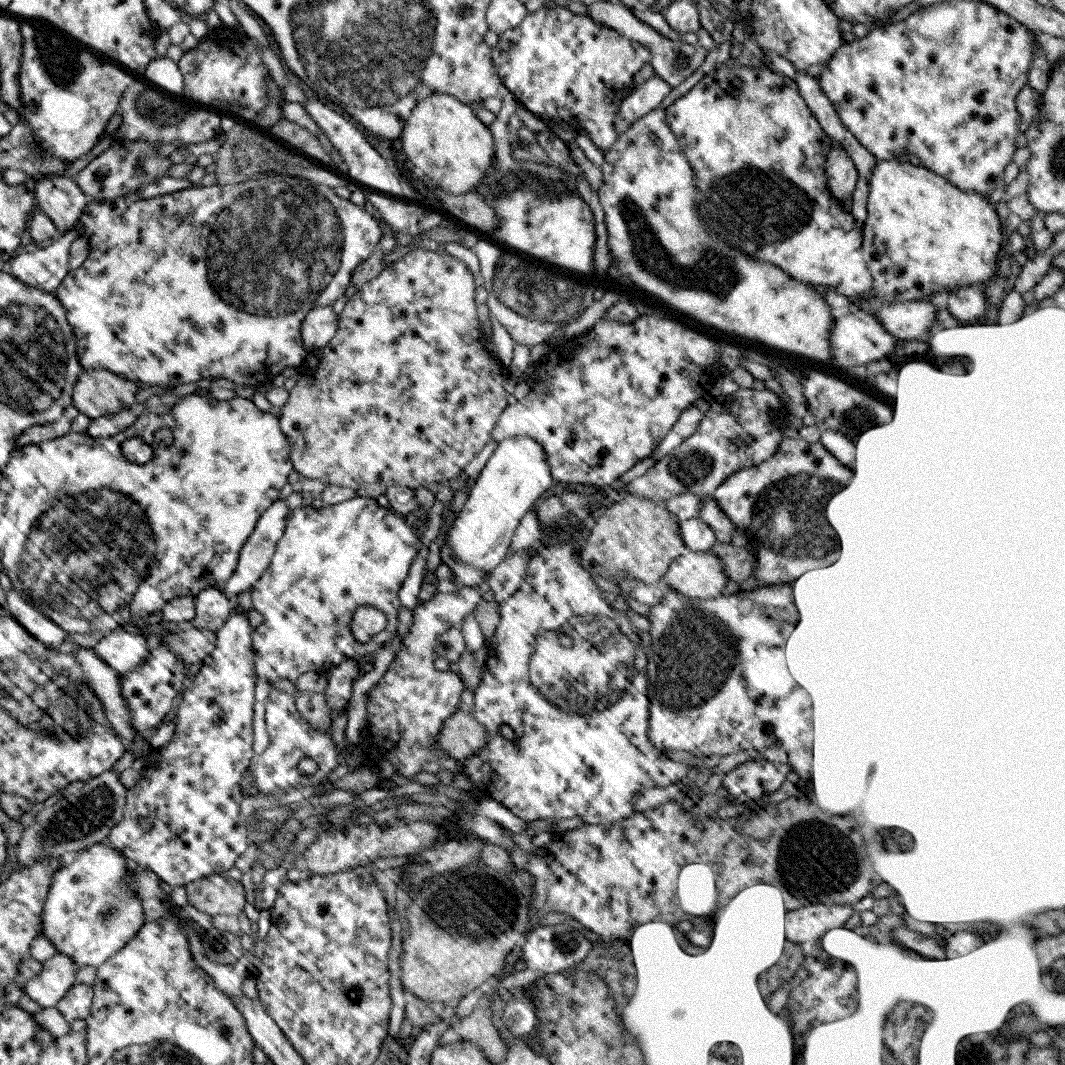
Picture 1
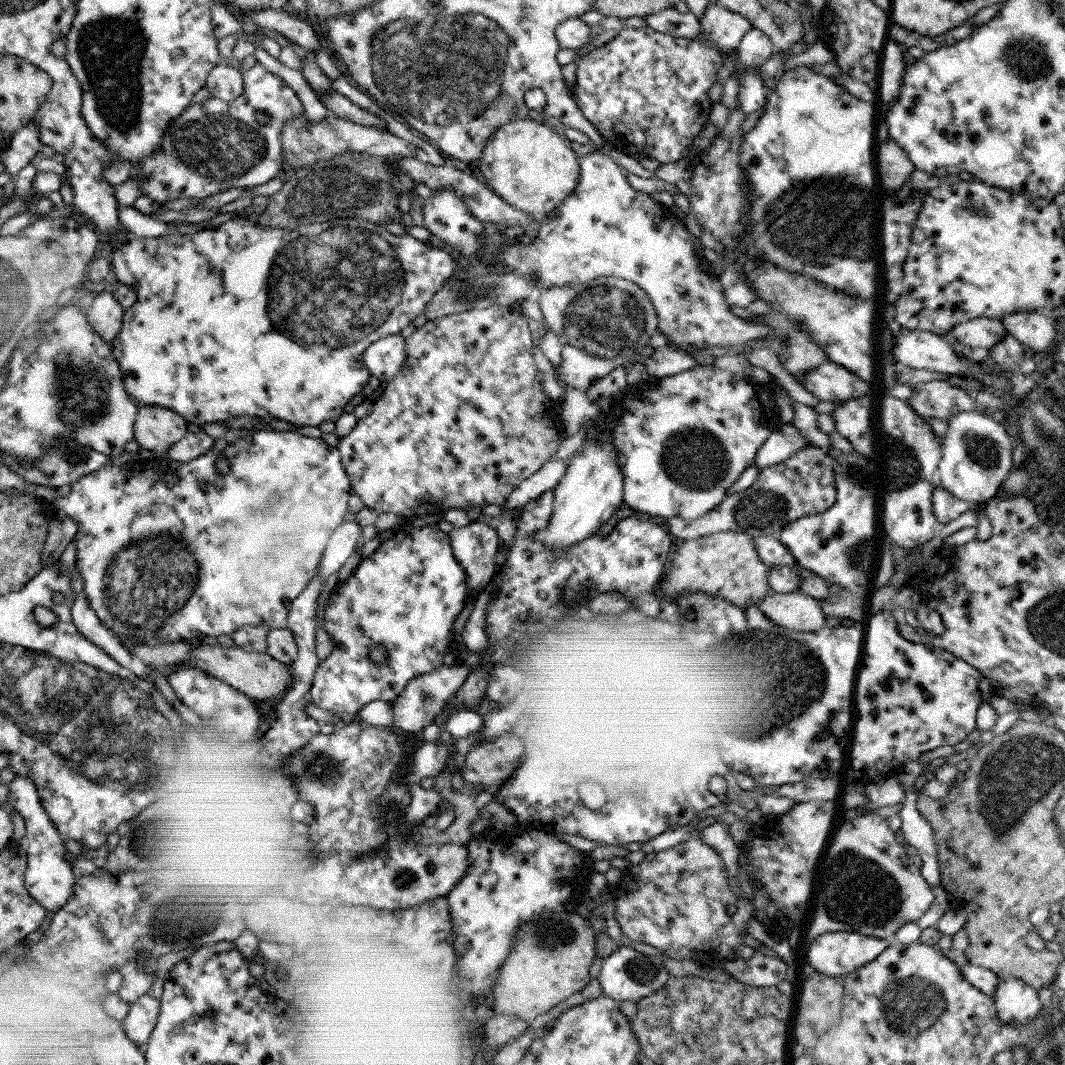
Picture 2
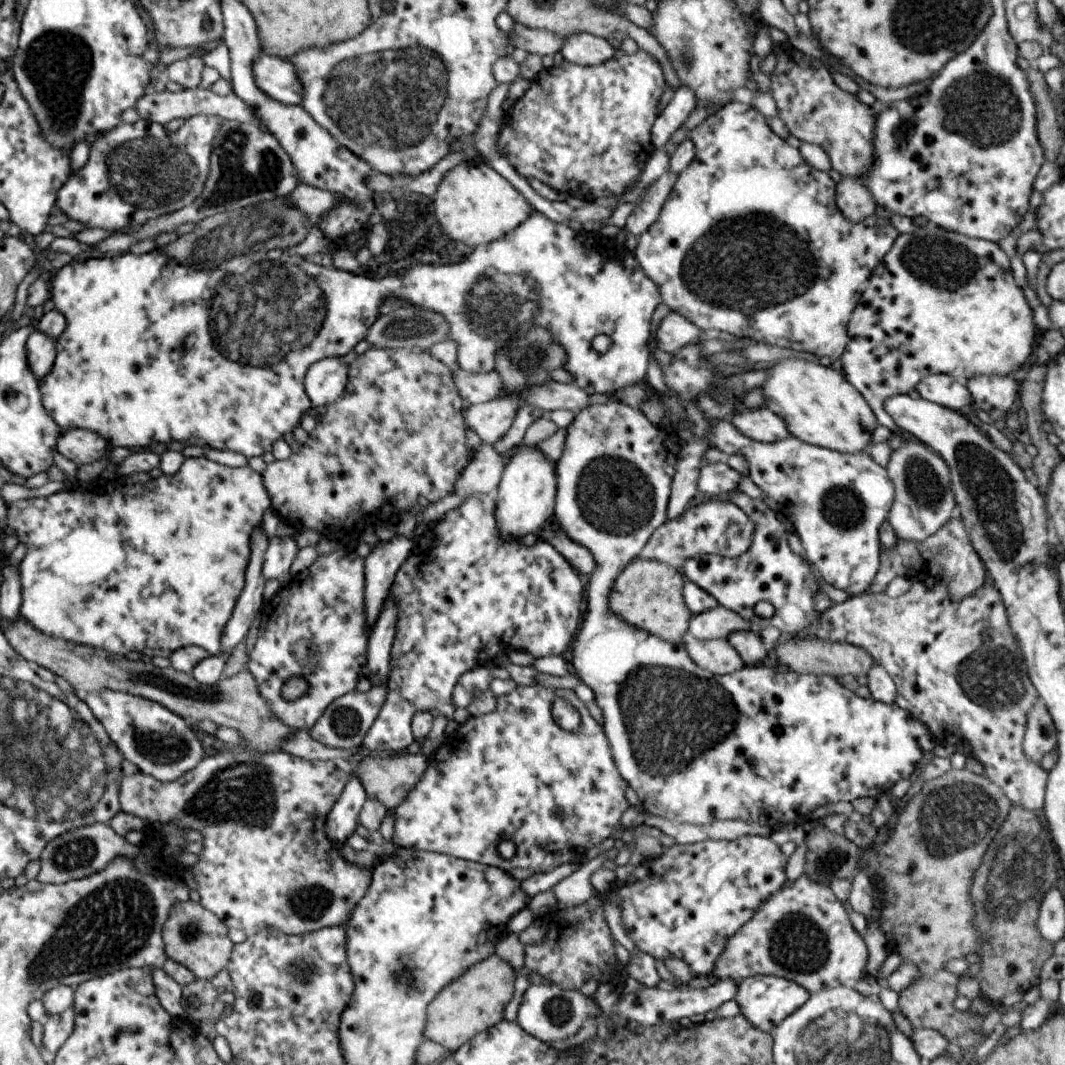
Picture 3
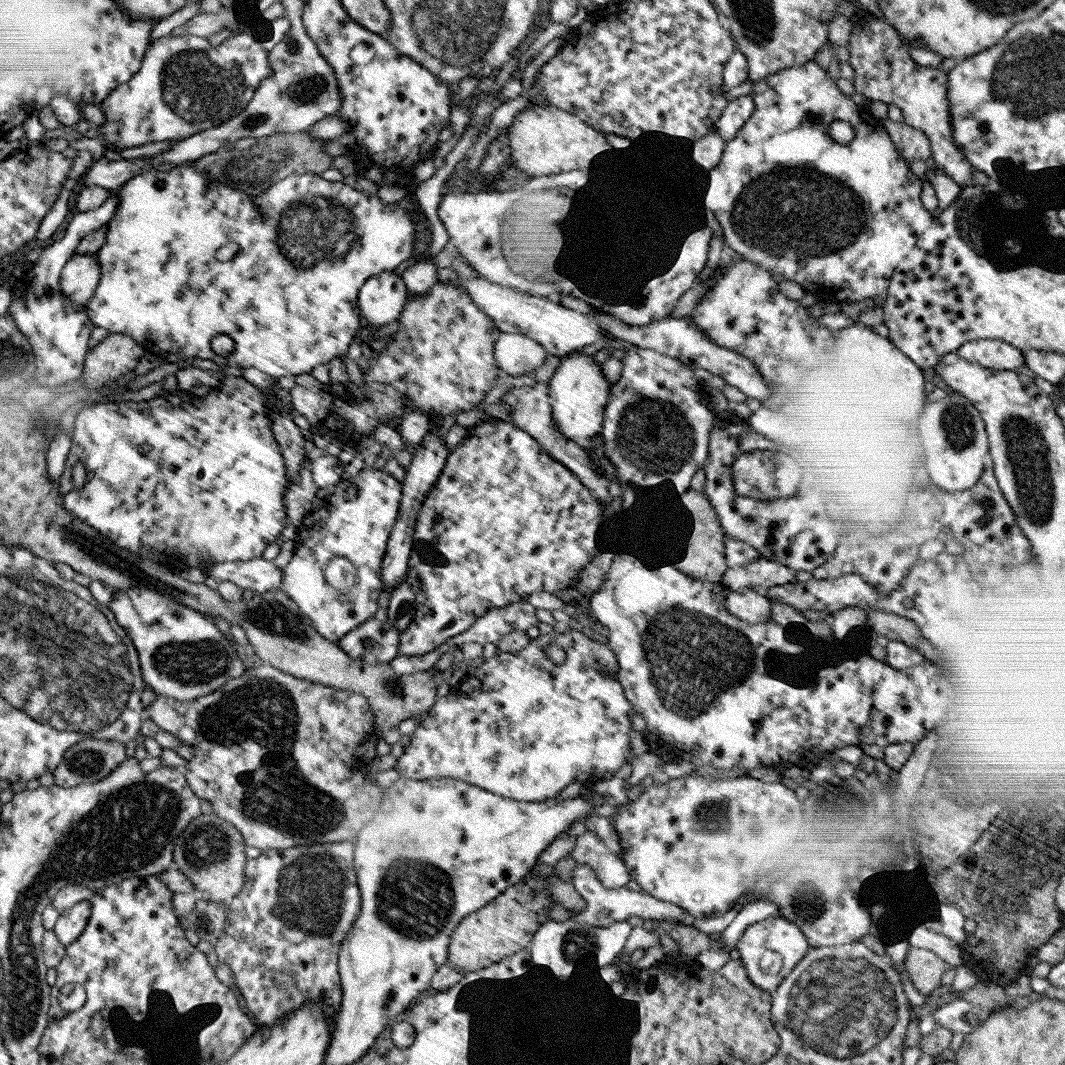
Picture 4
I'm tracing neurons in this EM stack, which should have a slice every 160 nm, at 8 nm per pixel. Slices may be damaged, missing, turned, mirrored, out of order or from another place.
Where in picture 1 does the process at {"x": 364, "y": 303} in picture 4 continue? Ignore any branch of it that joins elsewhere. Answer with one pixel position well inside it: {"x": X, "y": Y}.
{"x": 321, "y": 326}

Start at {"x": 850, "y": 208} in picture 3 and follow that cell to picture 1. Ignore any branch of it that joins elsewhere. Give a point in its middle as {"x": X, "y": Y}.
{"x": 841, "y": 176}

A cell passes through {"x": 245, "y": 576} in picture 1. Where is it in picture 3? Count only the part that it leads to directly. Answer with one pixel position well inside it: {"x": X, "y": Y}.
{"x": 281, "y": 551}

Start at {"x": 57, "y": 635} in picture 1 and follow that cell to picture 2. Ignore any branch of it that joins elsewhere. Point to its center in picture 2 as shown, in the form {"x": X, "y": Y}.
{"x": 87, "y": 623}

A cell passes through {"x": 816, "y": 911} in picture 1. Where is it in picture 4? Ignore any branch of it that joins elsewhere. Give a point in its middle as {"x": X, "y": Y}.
{"x": 775, "y": 934}

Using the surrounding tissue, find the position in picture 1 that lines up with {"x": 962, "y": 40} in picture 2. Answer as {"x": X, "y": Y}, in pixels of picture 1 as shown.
{"x": 914, "y": 20}

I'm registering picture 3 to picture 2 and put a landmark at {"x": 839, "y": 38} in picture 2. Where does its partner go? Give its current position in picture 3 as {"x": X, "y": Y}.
{"x": 766, "y": 79}

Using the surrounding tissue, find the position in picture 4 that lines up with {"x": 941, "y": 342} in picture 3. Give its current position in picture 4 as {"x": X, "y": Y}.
{"x": 984, "y": 302}

